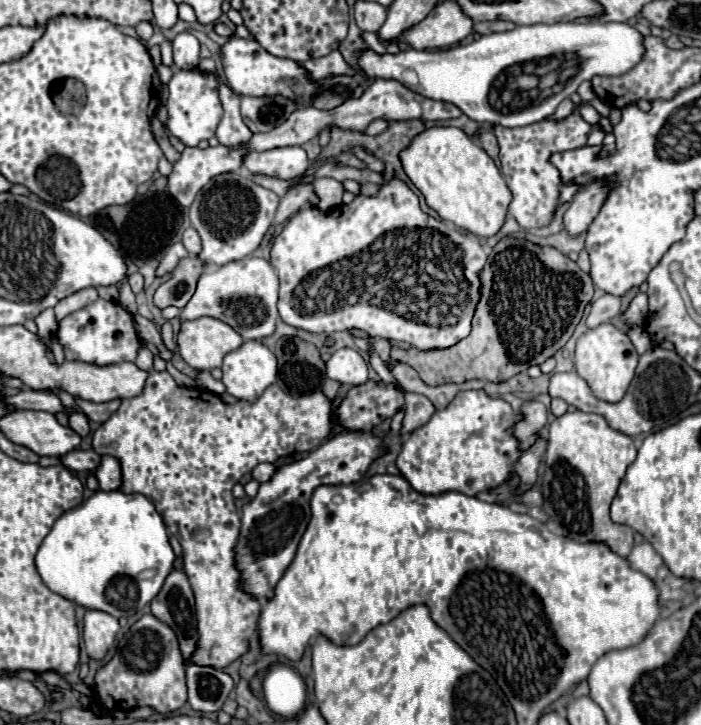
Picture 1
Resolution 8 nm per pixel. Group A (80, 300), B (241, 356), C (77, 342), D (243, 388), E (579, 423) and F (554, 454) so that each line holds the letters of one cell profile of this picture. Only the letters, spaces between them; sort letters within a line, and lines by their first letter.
A
B D
C
E F

